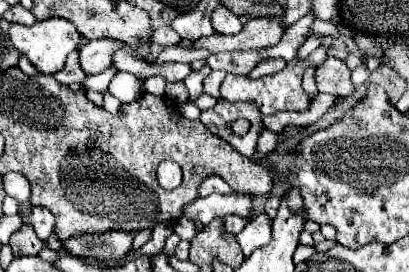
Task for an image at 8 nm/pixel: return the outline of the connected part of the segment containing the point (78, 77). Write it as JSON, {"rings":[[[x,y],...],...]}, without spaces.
{"rings":[[[73,51],[67,55],[67,61],[65,61],[65,67],[61,71],[57,71],[53,77],[63,83],[63,85],[71,85],[71,83],[83,83],[83,79],[87,77],[83,71],[79,71],[79,65],[77,65],[77,59],[79,59],[79,53]]]}

